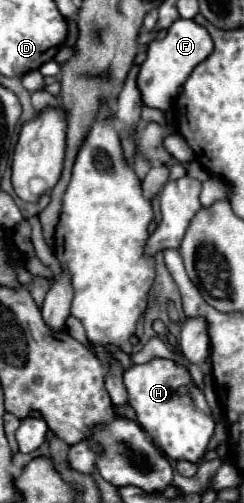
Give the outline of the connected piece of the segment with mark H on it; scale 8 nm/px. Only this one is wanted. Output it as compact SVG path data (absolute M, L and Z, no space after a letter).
M154 358L146 364L130 366L124 372L124 386L140 426L166 456L188 462L200 462L204 458L214 436L214 418L204 394L194 386L186 368L176 366L172 360Z

